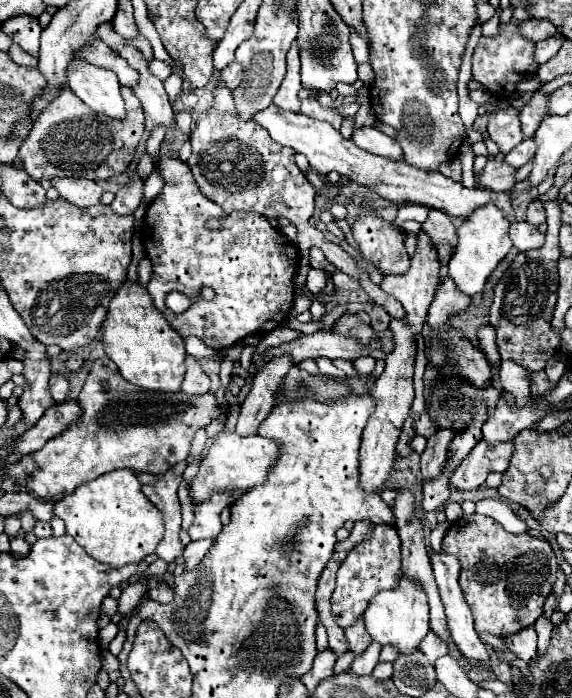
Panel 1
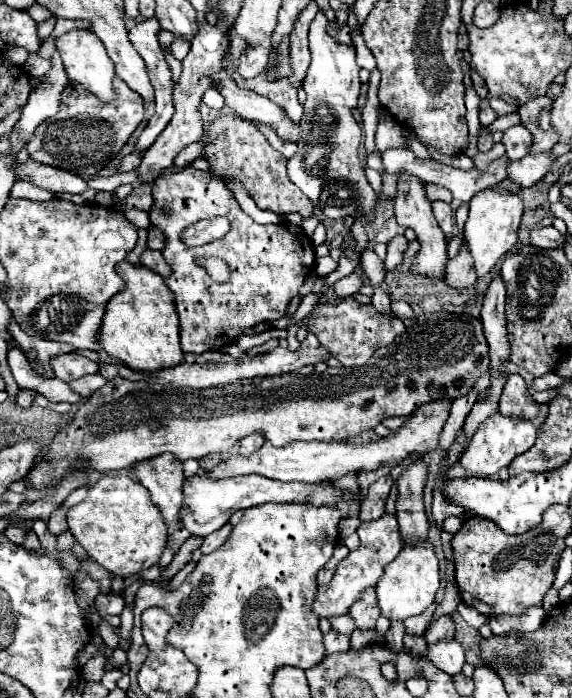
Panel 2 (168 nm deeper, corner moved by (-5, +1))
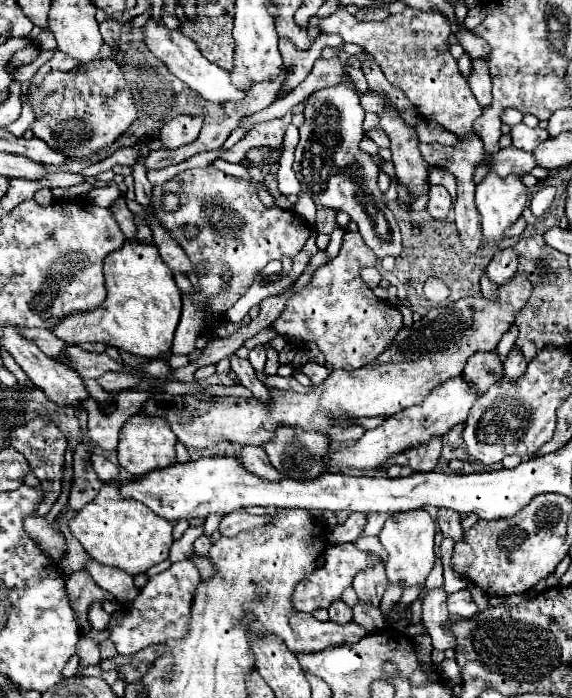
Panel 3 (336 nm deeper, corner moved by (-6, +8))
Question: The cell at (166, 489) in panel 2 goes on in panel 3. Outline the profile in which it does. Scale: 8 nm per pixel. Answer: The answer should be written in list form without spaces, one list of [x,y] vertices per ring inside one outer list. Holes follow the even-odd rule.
[[[134,414],[126,420],[126,424],[120,430],[120,442],[118,442],[118,460],[120,466],[126,468],[132,476],[142,476],[158,468],[166,468],[176,462],[176,436],[170,430],[170,424],[164,418],[158,416],[144,416]]]

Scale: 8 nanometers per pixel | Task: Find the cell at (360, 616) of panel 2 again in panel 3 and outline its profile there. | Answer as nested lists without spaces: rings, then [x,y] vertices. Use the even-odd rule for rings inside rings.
[[[378,560],[378,564],[370,564],[366,570],[358,572],[358,576],[354,576],[352,586],[358,592],[358,598],[362,602],[380,606],[382,594],[384,594],[386,586],[388,586],[384,564]]]

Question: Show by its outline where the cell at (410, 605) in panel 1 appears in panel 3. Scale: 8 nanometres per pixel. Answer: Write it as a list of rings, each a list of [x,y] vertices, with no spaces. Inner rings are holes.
[[[426,510],[400,512],[400,514],[390,516],[384,522],[384,528],[380,530],[378,538],[384,544],[384,550],[388,552],[388,560],[384,564],[388,582],[404,582],[404,586],[414,586],[414,584],[426,582],[426,576],[430,574],[434,558],[436,558],[434,532],[436,532],[436,524]]]

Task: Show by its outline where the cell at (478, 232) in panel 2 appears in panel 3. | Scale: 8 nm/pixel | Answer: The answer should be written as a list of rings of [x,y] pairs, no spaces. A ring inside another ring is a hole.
[[[488,172],[480,184],[476,184],[476,208],[482,220],[484,244],[496,244],[502,240],[502,232],[512,226],[528,200],[528,190],[518,174],[500,178]]]

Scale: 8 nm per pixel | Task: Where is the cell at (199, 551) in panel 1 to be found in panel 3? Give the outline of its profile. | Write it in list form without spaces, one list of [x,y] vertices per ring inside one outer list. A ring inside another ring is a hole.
[[[242,510],[242,512],[232,512],[232,514],[224,516],[218,530],[222,536],[236,536],[242,530],[252,530],[256,526],[266,526],[270,522],[272,522],[270,516],[252,516]]]

